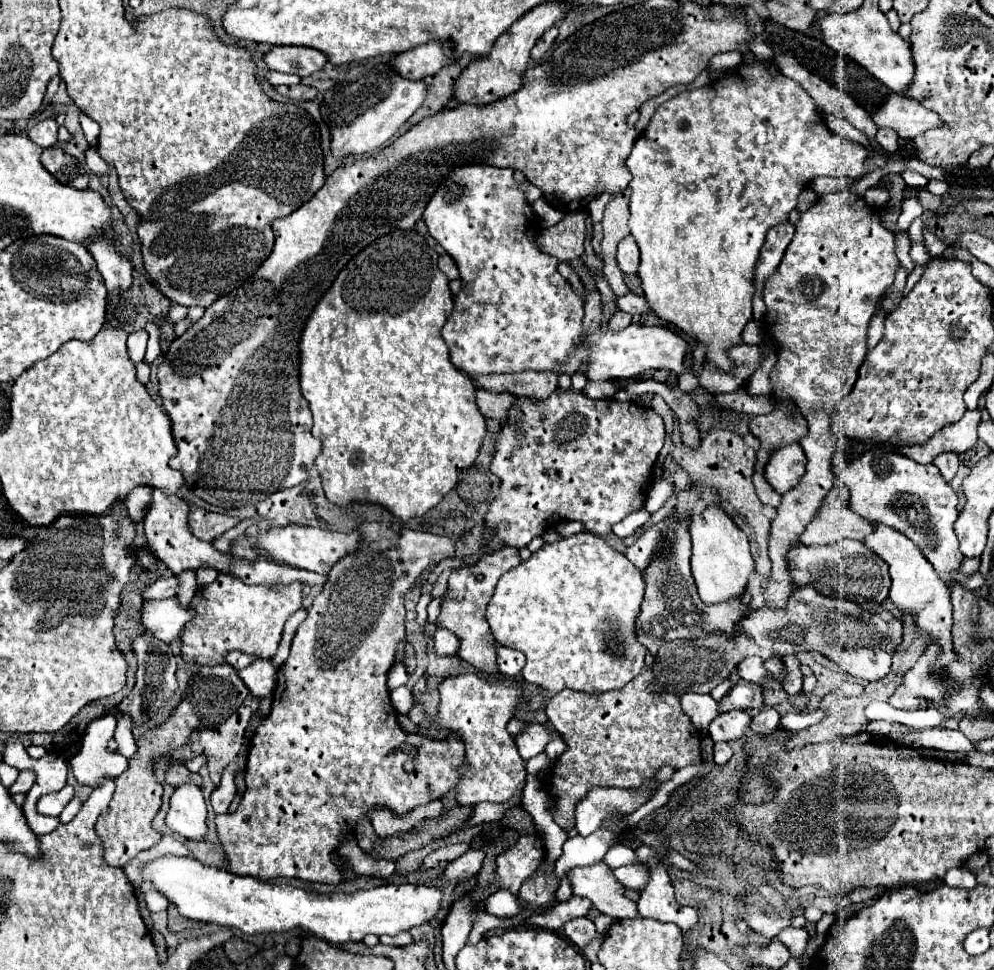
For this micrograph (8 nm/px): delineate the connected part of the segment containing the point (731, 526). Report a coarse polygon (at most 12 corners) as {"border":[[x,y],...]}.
{"border":[[721,507],[691,517],[701,601],[743,593],[755,569],[745,533]]}

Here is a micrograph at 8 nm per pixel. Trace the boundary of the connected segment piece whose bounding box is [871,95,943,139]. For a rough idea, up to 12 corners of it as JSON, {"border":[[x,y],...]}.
{"border":[[889,95],[871,115],[879,127],[915,139],[943,127],[937,113]]}

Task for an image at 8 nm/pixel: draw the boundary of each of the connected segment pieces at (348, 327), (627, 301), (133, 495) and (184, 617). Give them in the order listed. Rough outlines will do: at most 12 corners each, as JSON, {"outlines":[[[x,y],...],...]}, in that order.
{"outlines":[[[393,231],[299,339],[331,503],[425,515],[485,435],[439,253]],[[635,293],[617,297],[619,309],[631,315],[643,315],[651,311],[645,297]],[[151,487],[133,489],[123,503],[141,523],[151,503]],[[177,597],[147,601],[145,631],[165,643],[181,637],[193,607]]]}

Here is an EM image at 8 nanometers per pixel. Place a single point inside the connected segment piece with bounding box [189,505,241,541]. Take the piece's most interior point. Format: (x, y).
(204, 525)

